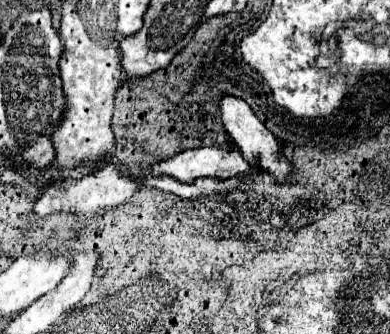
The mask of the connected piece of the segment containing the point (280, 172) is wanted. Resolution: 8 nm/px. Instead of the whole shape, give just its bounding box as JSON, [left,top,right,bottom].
[220,96,292,182]

